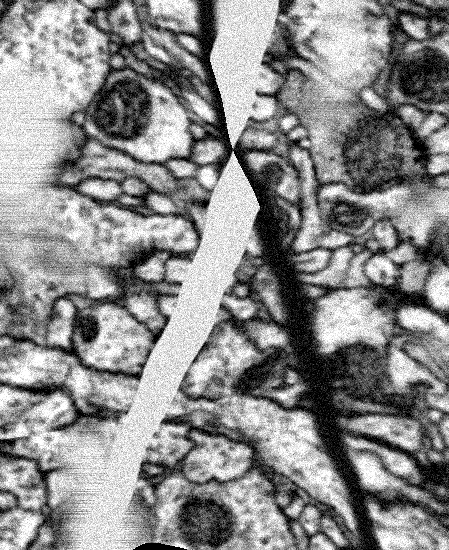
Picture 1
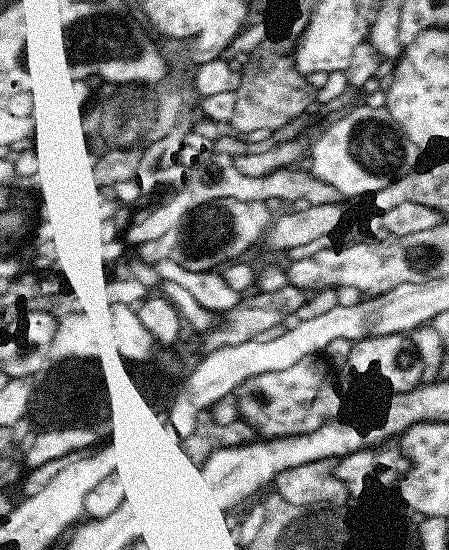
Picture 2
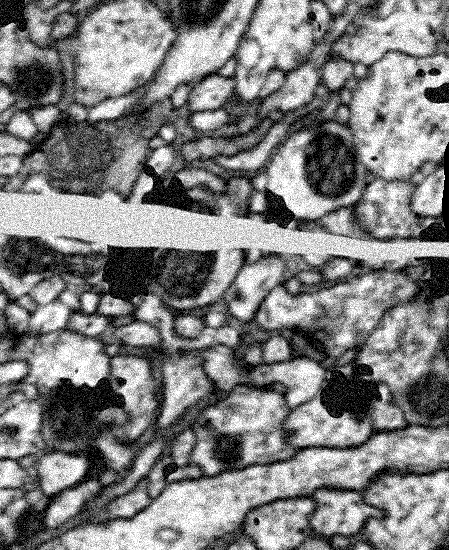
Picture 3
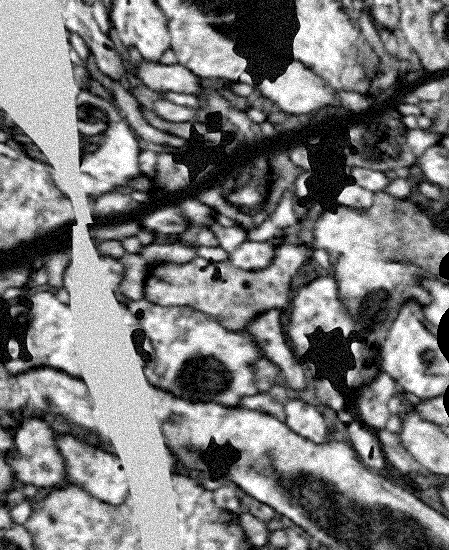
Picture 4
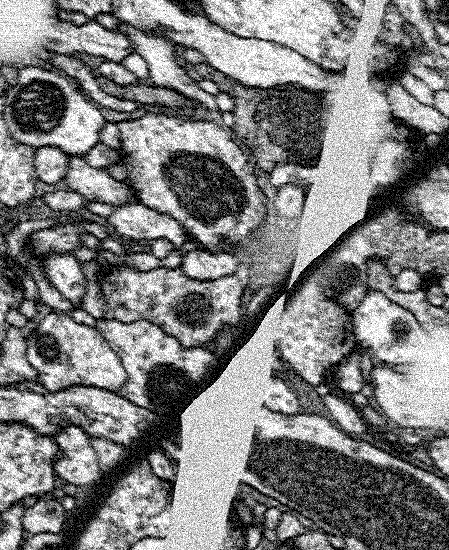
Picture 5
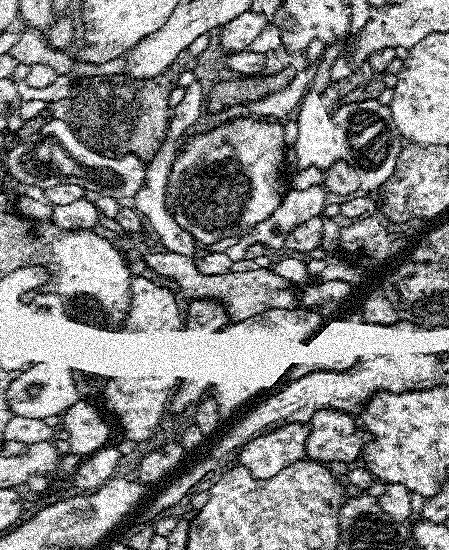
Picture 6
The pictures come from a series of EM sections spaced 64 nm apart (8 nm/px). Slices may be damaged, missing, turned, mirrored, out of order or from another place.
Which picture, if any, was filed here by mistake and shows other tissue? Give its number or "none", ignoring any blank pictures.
none

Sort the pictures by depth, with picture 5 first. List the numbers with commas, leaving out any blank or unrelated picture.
5, 4, 6, 3, 1, 2

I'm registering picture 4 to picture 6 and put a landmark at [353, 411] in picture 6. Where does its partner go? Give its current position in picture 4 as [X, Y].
[12, 425]

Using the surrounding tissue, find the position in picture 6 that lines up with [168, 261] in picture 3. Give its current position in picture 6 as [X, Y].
[197, 193]

